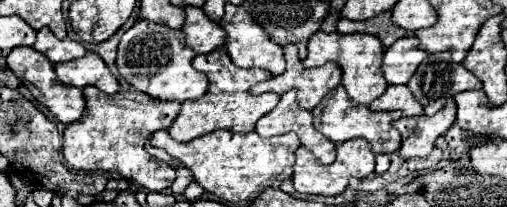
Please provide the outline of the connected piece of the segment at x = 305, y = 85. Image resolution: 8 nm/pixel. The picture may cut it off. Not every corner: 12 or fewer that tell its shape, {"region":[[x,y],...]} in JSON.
{"region":[[293,44],[283,46],[287,68],[251,94],[297,90],[297,104],[313,110],[341,84],[337,64],[305,68]]}

